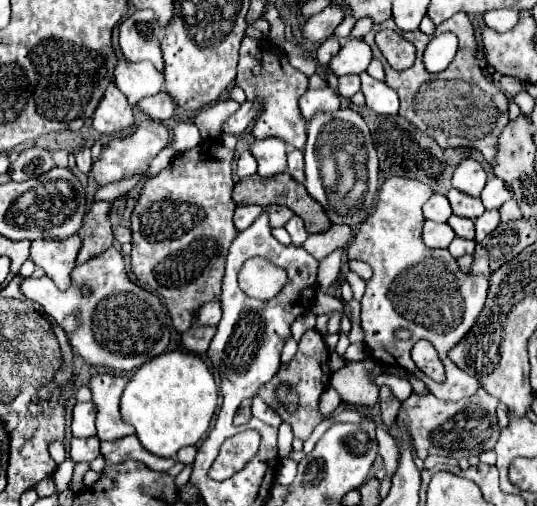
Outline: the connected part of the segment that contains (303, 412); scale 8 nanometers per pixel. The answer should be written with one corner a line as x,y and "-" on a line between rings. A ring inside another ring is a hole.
312,329
312,331
306,331
304,337
302,337
302,341
298,343
298,353
296,353
296,357
292,359
290,367
280,369
280,371
274,375
272,381
268,381
266,385
262,385
260,391
258,391
258,397
264,399
266,403
274,405
274,407
280,411
282,419
292,425
294,437
306,441
306,439
312,435
314,427
326,419
326,417
318,411
320,395
322,395
324,389
328,387
326,375
328,375
328,349
326,349
326,345
324,345
322,335
320,335
316,329
-
280,385
290,385
292,391
294,391
296,397
298,397
298,407
296,407
296,411
290,413
290,415
286,415
282,403
276,399
276,387
280,387

